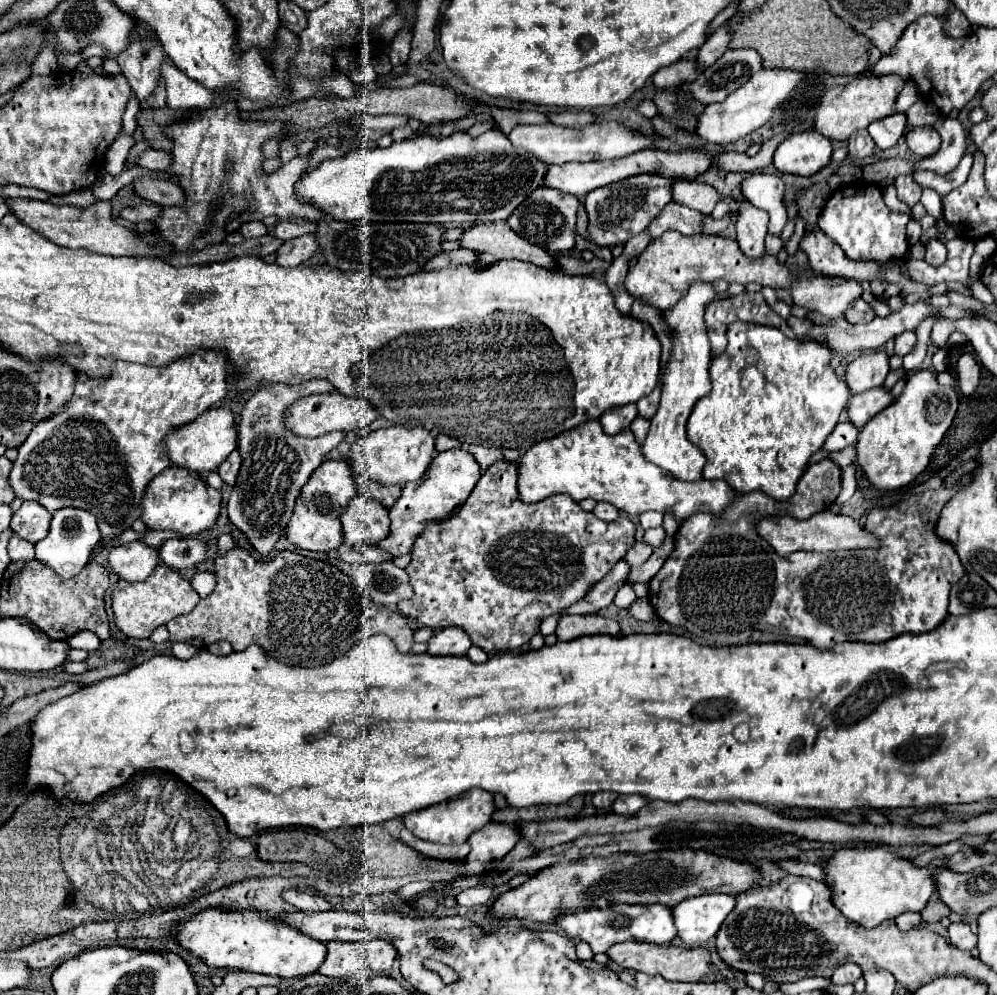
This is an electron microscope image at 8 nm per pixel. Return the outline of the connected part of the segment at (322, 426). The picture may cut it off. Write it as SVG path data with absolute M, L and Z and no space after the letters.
M318 394L318 396L304 396L294 402L284 414L284 428L296 436L316 438L334 430L350 432L358 428L366 428L376 418L376 410L364 398L350 398L342 394Z

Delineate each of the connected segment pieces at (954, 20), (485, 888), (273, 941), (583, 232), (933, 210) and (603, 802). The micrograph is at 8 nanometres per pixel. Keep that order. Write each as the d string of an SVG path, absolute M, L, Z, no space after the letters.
M956 8L950 12L950 18L948 18L948 22L944 24L944 28L946 28L946 32L950 32L952 36L968 36L968 34L970 34L970 22L968 22Z
M480 882L478 886L468 888L468 890L460 892L458 902L460 902L462 906L482 906L482 904L486 904L486 902L488 902L490 892L492 892L492 886L488 886L488 884L482 884L482 882Z
M208 908L200 914L196 914L190 920L184 920L176 930L174 938L190 950L194 956L200 956L208 966L212 968L232 968L232 970L246 970L246 972L260 972L268 976L278 978L298 978L312 972L318 972L322 962L326 960L326 944L312 940L304 936L298 930L292 930L290 926L284 926L282 922L276 922L272 916L256 914L256 912L222 912L218 908Z
M580 198L580 206L578 210L578 220L577 220L577 231L578 236L582 240L588 240L588 216L584 208L584 198Z
M930 188L922 190L920 202L926 208L926 212L934 218L934 228L938 228L938 220L942 218L942 198L938 193Z
M598 792L598 794L594 794L592 802L594 802L594 806L596 806L598 810L610 810L612 802L616 800L616 796L618 796L618 794L612 794L612 792Z

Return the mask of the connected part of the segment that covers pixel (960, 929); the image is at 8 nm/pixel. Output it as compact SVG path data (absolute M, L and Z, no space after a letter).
M952 922L948 926L950 942L960 950L970 950L976 944L976 936L970 932L970 926L966 922Z

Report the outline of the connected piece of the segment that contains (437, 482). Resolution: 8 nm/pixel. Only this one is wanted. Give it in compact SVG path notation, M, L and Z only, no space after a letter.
M460 448L440 452L432 460L432 464L428 466L426 474L420 480L408 482L402 488L400 500L390 508L390 534L378 546L392 552L394 556L410 554L410 548L412 548L414 540L418 538L418 534L424 530L424 526L430 520L448 518L450 510L456 510L460 504L464 504L466 498L470 496L470 492L474 490L474 486L478 484L480 476L482 476L480 466L470 452L460 450Z

